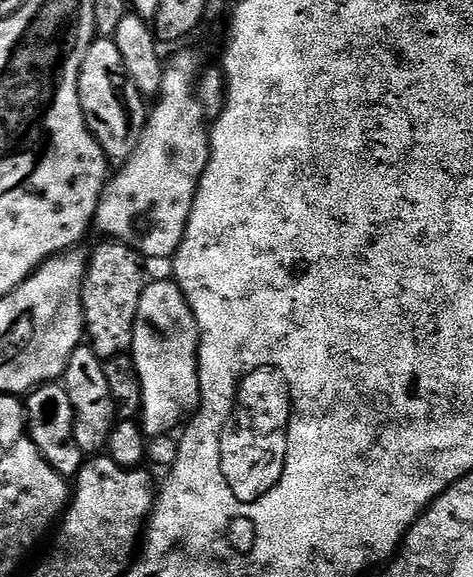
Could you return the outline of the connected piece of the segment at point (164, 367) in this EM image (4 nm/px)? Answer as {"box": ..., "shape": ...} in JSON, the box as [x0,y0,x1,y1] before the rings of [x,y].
{"box":[128,279,200,437],"shape":[[[166,279],[147,282],[143,286],[134,317],[134,339],[128,352],[142,390],[140,428],[146,437],[168,434],[200,402],[198,327],[194,324],[194,314],[190,312],[182,290],[177,283]]]}

